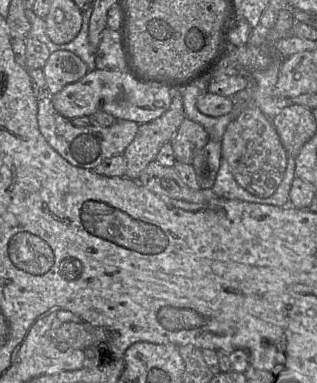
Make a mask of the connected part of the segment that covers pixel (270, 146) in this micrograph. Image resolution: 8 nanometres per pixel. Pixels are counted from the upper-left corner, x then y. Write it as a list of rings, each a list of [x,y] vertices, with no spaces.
[[[254,103],[248,104],[248,106],[227,125],[220,143],[222,158],[227,161],[235,181],[243,189],[259,197],[271,196],[276,191],[286,168],[288,154],[281,144],[271,119],[263,115]]]

